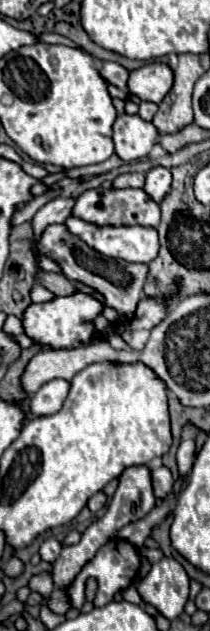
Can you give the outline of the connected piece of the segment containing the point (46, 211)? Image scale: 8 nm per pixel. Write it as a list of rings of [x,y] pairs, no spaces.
[[[65,194],[49,200],[33,216],[33,232],[39,232],[39,228],[45,228],[47,224],[53,224],[53,222],[65,222],[67,216],[71,216],[73,204],[75,204],[75,198],[65,196]]]

